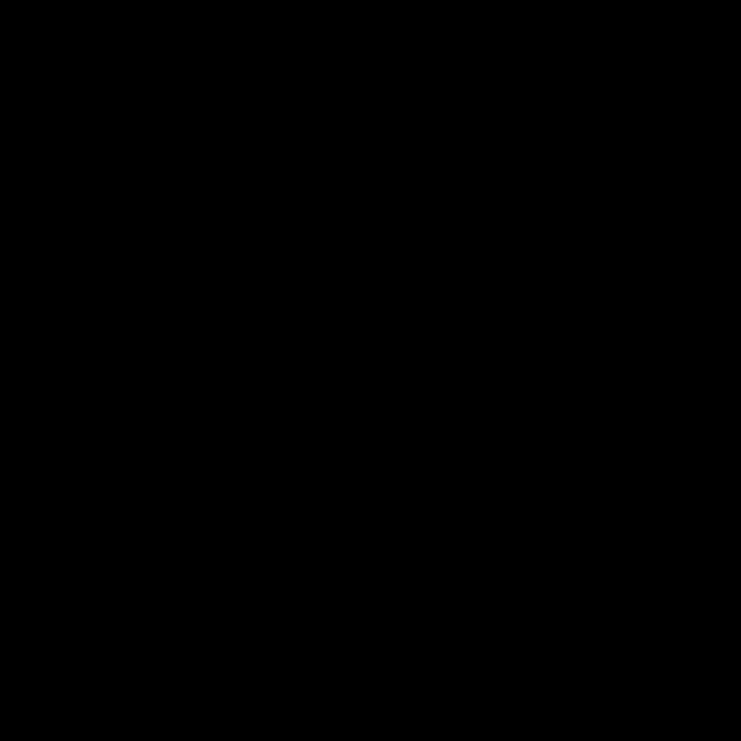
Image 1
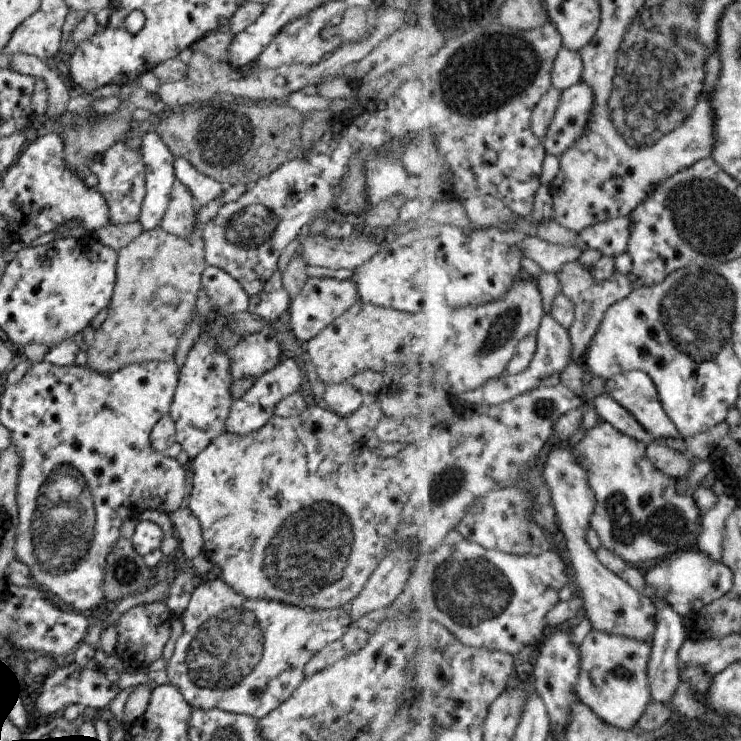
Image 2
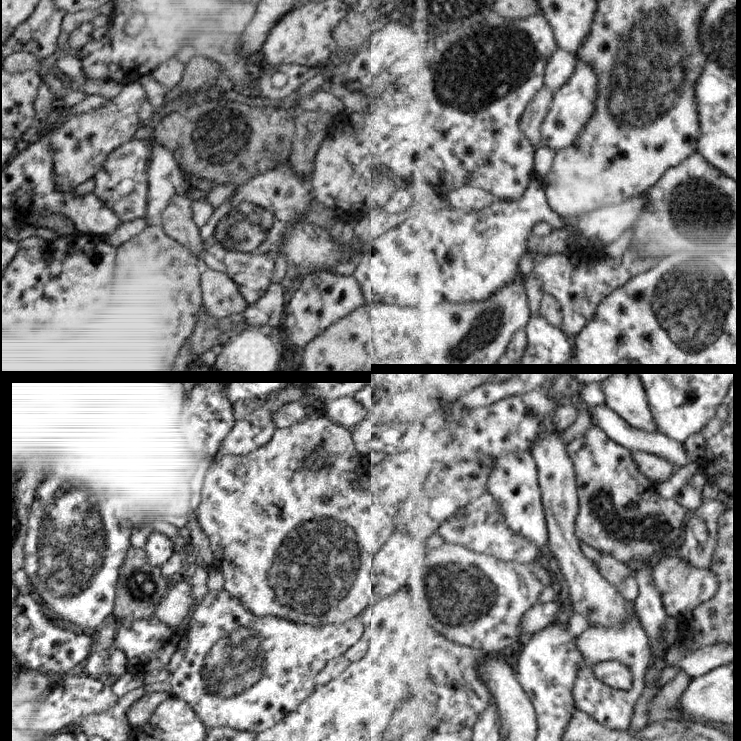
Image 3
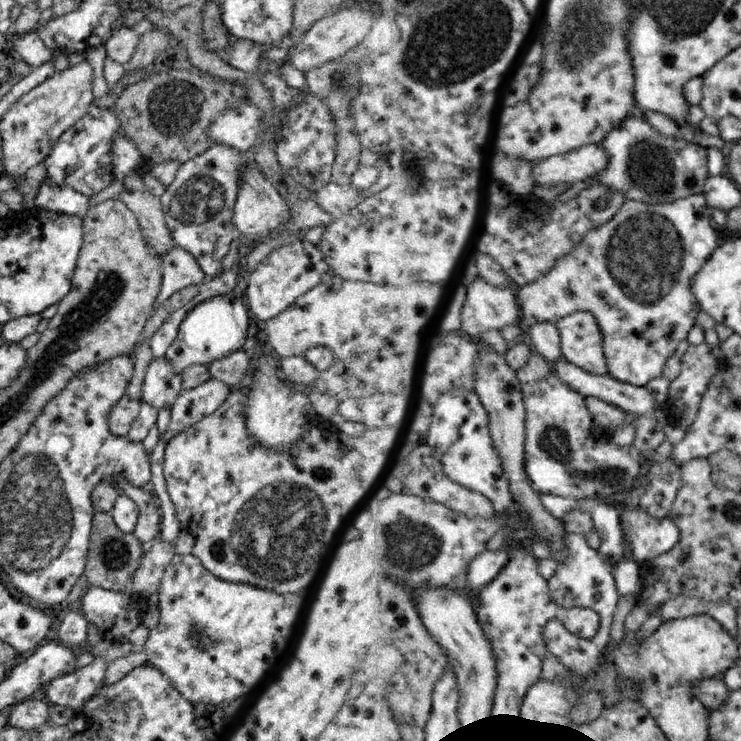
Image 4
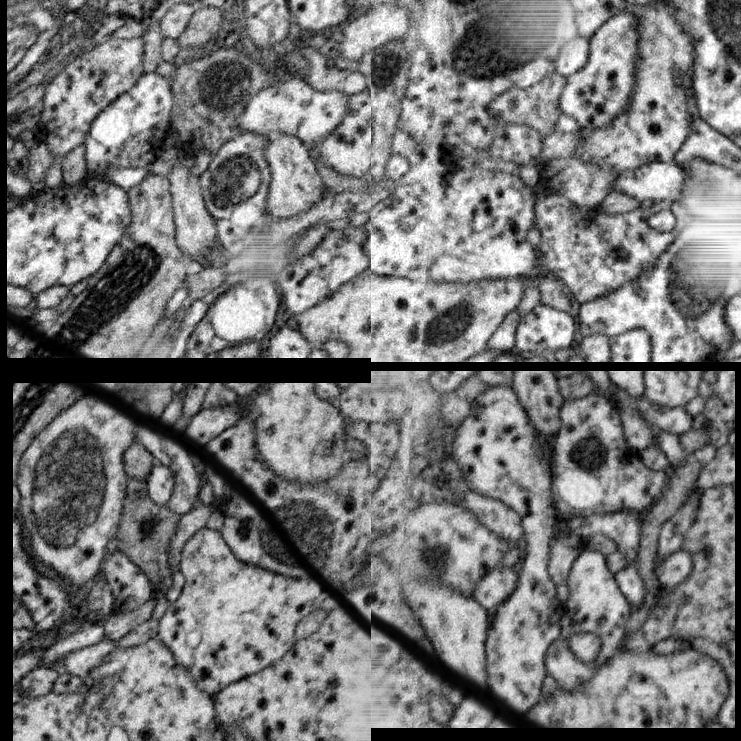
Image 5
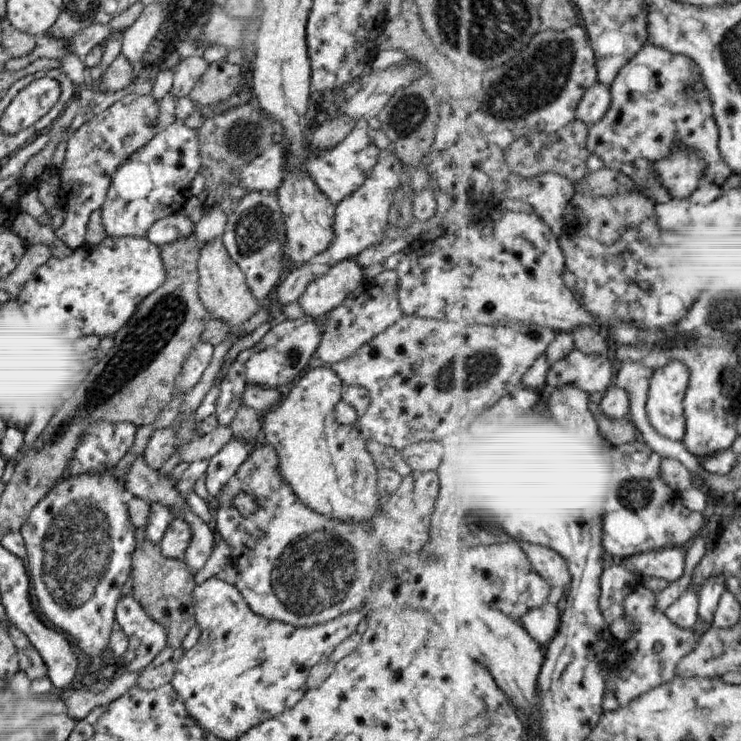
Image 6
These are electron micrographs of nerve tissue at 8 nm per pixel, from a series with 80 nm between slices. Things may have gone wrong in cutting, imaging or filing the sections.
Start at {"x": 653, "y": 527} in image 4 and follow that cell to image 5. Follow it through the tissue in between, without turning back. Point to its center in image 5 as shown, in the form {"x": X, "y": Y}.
{"x": 676, "y": 569}

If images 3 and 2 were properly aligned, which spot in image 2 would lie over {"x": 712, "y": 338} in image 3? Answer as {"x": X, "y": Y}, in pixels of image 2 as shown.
{"x": 718, "y": 345}

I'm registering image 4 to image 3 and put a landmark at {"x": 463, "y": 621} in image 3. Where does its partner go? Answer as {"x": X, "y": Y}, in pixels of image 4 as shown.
{"x": 420, "y": 571}

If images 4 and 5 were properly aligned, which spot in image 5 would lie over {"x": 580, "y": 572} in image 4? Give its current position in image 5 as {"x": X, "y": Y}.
{"x": 595, "y": 595}

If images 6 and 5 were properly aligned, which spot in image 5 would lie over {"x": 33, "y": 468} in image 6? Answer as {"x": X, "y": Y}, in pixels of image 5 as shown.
{"x": 24, "y": 408}

